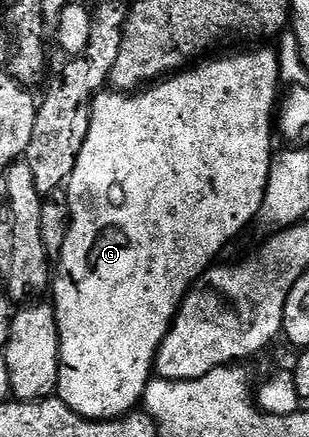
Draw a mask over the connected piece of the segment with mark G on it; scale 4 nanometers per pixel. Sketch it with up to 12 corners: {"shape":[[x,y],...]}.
{"shape":[[269,46],[102,90],[55,260],[56,399],[142,403],[260,217]]}

